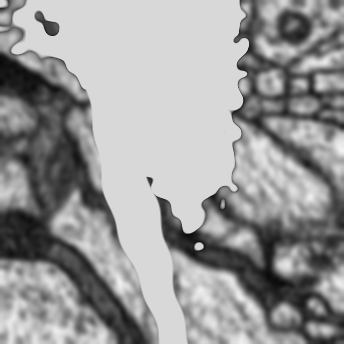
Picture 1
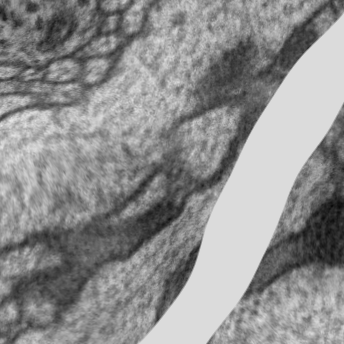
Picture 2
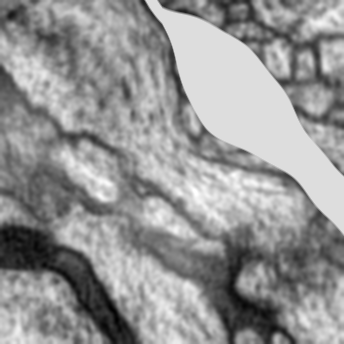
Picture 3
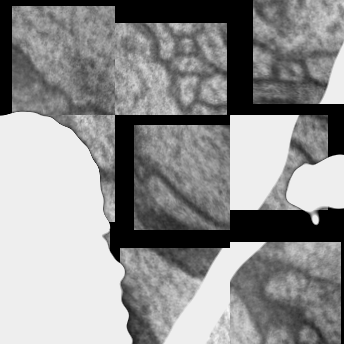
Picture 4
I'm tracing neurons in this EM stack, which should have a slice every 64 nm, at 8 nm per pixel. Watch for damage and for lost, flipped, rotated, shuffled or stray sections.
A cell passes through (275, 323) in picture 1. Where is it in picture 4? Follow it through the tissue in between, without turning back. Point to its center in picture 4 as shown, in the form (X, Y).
(278, 338)

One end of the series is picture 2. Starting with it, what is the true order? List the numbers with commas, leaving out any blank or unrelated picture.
2, 4, 3, 1

